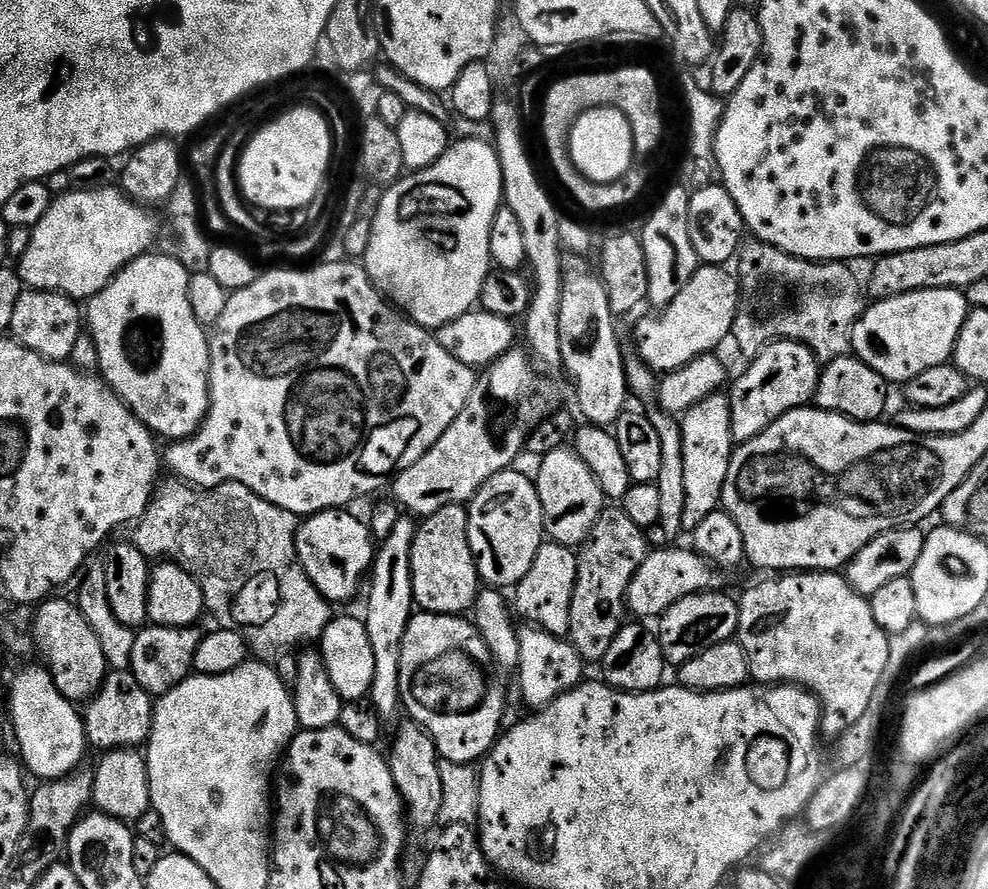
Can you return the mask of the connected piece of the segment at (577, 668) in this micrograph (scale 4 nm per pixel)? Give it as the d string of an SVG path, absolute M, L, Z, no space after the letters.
M524 626L520 633L520 692L532 710L546 708L562 694L576 687L585 679L586 661L567 639L551 636L549 632L535 626Z

